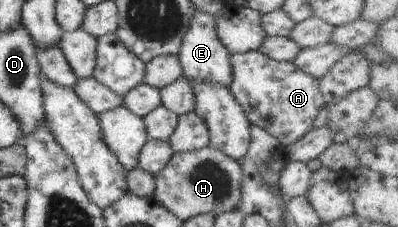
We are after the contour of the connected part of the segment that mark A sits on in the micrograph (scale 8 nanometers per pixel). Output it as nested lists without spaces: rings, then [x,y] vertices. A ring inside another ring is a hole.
[[[258,50],[231,54],[231,82],[227,87],[240,104],[248,121],[261,127],[286,147],[304,137],[314,119],[326,105],[319,90],[319,80],[300,71],[292,62],[277,62]]]

